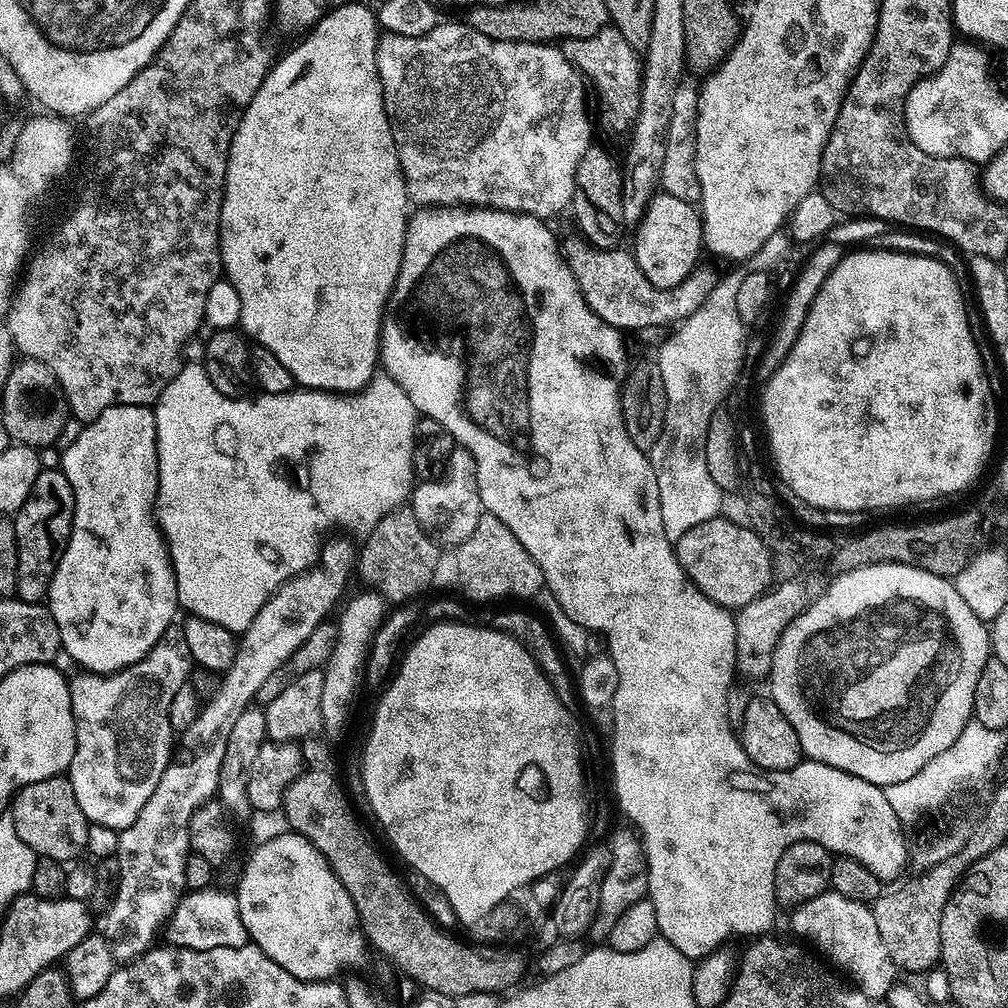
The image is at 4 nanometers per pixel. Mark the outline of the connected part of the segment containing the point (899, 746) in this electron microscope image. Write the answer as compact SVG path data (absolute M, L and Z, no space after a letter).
M875 564L839 573L835 579L817 600L813 599L804 612L786 626L774 650L770 698L776 703L778 710L786 714L790 726L794 726L801 753L807 759L846 770L866 782L879 784L886 789L894 782L906 782L906 778L914 778L914 774L918 774L918 770L922 770L922 766L926 766L930 758L938 758L938 754L950 750L950 746L954 746L954 742L958 742L964 735L965 726L973 719L974 692L978 678L990 655L990 628L985 621L978 619L974 610L966 606L966 602L962 602L962 594L958 594L955 583L947 576L930 574L914 566Z

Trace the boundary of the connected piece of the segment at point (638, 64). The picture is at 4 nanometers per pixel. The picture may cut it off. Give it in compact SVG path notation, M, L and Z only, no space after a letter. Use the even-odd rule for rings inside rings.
M611 26L602 29L590 38L574 38L563 41L565 56L589 81L596 83L600 94L600 108L604 113L600 120L612 132L627 133L636 122L640 109L640 82L642 79L642 56L635 52L622 38L622 34Z

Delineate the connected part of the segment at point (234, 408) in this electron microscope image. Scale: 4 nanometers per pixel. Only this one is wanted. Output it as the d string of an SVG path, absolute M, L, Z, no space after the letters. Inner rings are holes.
M184 362L184 363L181 363L181 365L180 365L180 369L179 369L179 370L178 370L178 374L177 374L177 375L176 375L176 376L175 376L175 378L173 378L173 380L171 380L171 382L170 382L170 383L168 383L168 385L167 385L167 386L166 386L166 390L162 390L162 394L161 394L161 395L160 395L160 397L159 397L159 398L158 398L158 399L156 399L156 403L155 403L155 405L154 405L154 411L155 411L155 413L156 413L156 445L157 445L157 446L158 446L158 490L157 490L157 491L156 491L156 507L155 507L155 509L154 509L154 511L155 511L155 514L156 514L156 523L157 523L157 524L159 524L159 525L160 525L160 531L161 531L161 532L163 532L163 534L164 534L164 540L165 540L165 541L166 541L166 542L167 542L167 544L168 544L168 557L170 557L170 559L172 559L172 569L173 569L173 570L174 570L174 574L175 574L175 575L176 575L176 589L177 589L177 590L178 590L178 598L179 598L179 599L180 599L180 608L181 608L181 609L183 609L183 611L185 611L185 610L186 610L186 611L185 611L185 613L188 613L188 614L191 614L191 615L193 615L193 616L197 616L197 617L198 617L198 618L202 618L202 619L203 619L203 620L209 620L209 621L210 621L210 622L214 622L214 623L215 623L215 624L217 624L217 625L218 625L218 626L222 626L222 627L223 627L223 628L225 628L225 629L226 629L226 630L230 630L230 631L231 631L231 632L232 632L232 633L234 633L234 634L242 634L242 633L244 633L244 632L245 632L245 630L247 630L247 628L248 628L248 627L249 627L249 626L250 626L250 622L254 622L254 618L255 618L255 617L256 617L256 615L257 615L257 614L258 614L258 610L262 610L262 606L263 606L263 605L264 605L264 603L265 603L265 602L266 602L266 601L268 601L268 600L269 600L269 598L271 598L271 597L272 597L272 596L273 596L273 595L274 595L274 594L275 594L275 593L276 593L276 591L278 591L278 589L280 589L280 588L281 588L281 587L282 587L282 586L283 586L283 585L284 585L284 584L285 584L285 582L286 582L286 581L288 581L288 580L291 580L291 579L292 579L292 577L294 577L294 576L299 576L299 575L300 575L300 573L302 573L302 572L306 572L306 571L308 571L308 569L309 569L309 568L311 568L311 567L313 567L313 565L315 565L315 564L316 564L316 563L317 563L317 561L319 561L319 559L320 559L320 551L321 551L321 549L322 549L322 539L321 539L321 540L320 540L320 536L324 536L324 535L325 535L325 536L324 536L324 537L327 537L327 536L328 536L328 535L329 535L329 534L332 534L332 533L328 533L328 534L327 534L327 532L332 532L332 531L334 531L334 530L335 530L335 528L341 528L341 530L342 530L342 531L344 531L344 532L360 532L360 533L359 533L359 534L366 534L366 533L367 533L367 532L368 532L368 531L370 531L370 530L371 530L371 528L373 528L373 526L374 526L374 525L376 525L376 524L377 524L377 523L378 523L378 522L379 522L379 520L381 520L381 519L382 519L382 517L383 517L383 516L385 516L385 515L386 515L386 514L390 514L390 513L391 513L391 512L393 512L393 510L395 510L395 508L398 508L398 507L401 507L401 505L403 505L403 504L404 504L404 503L405 503L405 501L407 501L407 500L408 500L408 499L409 499L409 496L410 496L410 493L411 493L411 491L412 491L412 489L413 489L413 487L414 487L414 479L413 479L413 480L412 480L412 476L413 476L413 477L414 477L414 469L413 469L413 466L412 466L412 452L413 452L413 451L414 451L414 450L415 450L415 449L416 449L416 421L417 421L417 419L418 419L418 413L417 413L417 410L416 410L416 407L415 407L415 406L414 406L414 402L410 402L410 398L409 398L409 397L408 397L408 395L407 395L407 394L406 394L406 392L405 392L405 391L404 391L404 390L402 390L402 388L401 388L401 387L400 387L400 386L398 386L398 384L397 384L397 383L396 383L396 382L394 382L394 380L393 380L393 379L392 379L392 378L390 378L390 377L389 377L389 376L386 376L386 375L383 375L383 374L377 374L377 375L375 375L375 376L373 376L373 377L372 377L372 379L371 379L371 380L369 380L369 382L368 382L368 384L367 384L367 385L365 385L365 387L364 387L364 388L359 388L359 389L357 389L357 391L356 391L356 392L349 392L349 393L347 393L347 392L318 392L318 391L315 391L315 390L293 390L293 391L291 391L291 392L283 392L283 393L282 393L282 394L260 394L260 395L257 395L257 397L258 397L258 398L257 398L257 400L248 400L248 399L249 399L249 398L233 398L233 397L230 397L230 396L223 396L223 395L222 395L222 393L220 393L220 391L219 391L219 390L217 390L217 389L216 389L216 387L215 387L215 386L214 386L214 382L210 382L210 378L209 378L209 377L208 377L208 376L207 376L207 375L206 375L206 373L205 373L205 372L204 372L204 366L203 366L203 363L200 363L200 362L196 362L196 364L188 364L188 362Z

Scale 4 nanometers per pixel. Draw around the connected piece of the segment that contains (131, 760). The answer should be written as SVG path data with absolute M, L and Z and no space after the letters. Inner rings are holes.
M173 626L164 631L164 636L142 659L117 672L101 674L81 671L80 676L67 685L66 697L72 703L73 718L76 723L77 749L73 762L67 768L68 781L74 786L74 798L82 806L82 814L89 824L101 824L123 830L138 818L138 810L146 806L158 778L173 763L174 729L170 720L170 710L174 694L189 679L194 665L188 655L184 633Z

